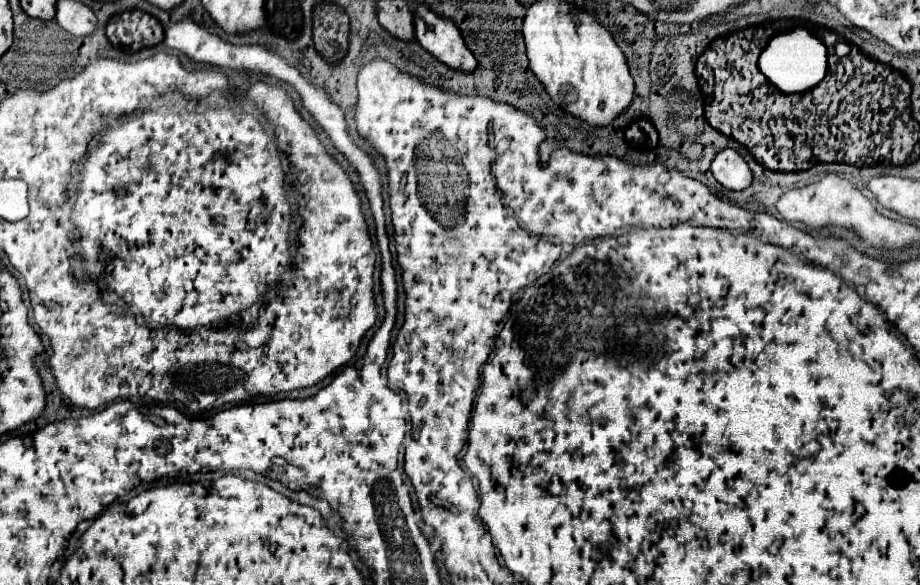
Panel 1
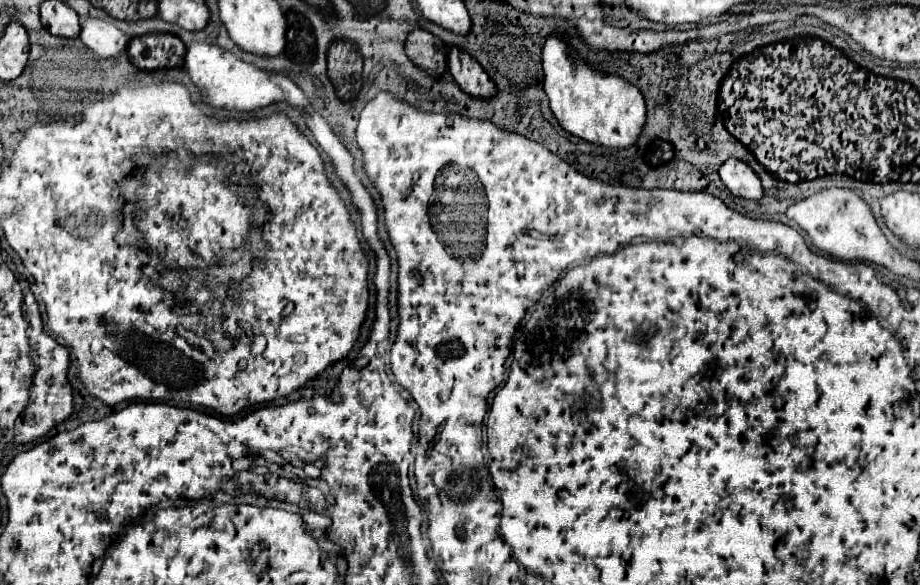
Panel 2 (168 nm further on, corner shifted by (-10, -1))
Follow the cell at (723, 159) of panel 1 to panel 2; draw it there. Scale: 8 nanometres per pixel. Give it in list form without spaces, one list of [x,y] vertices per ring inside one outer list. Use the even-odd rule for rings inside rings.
[[[729,158],[721,168],[719,168],[719,176],[723,180],[723,184],[741,198],[751,198],[751,200],[759,200],[763,196],[763,188],[761,188],[761,180],[759,176],[743,162],[743,160],[733,160]]]

